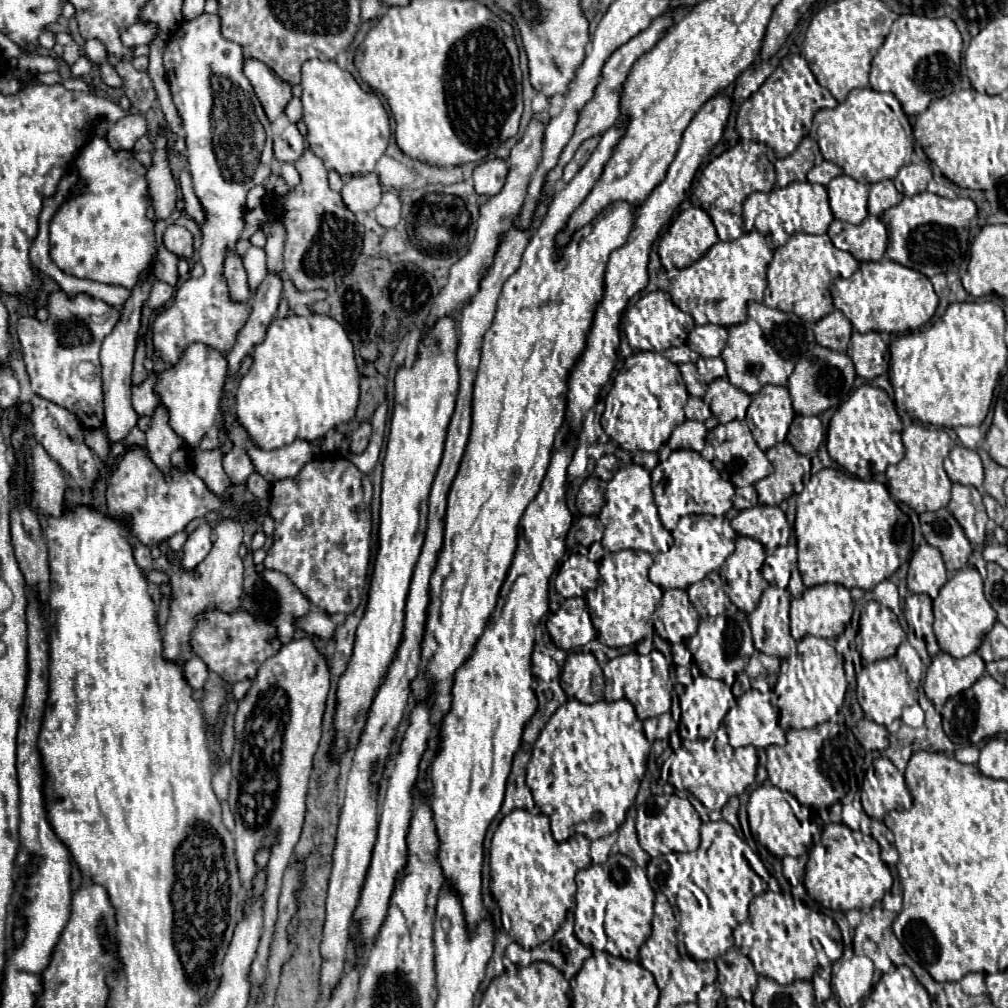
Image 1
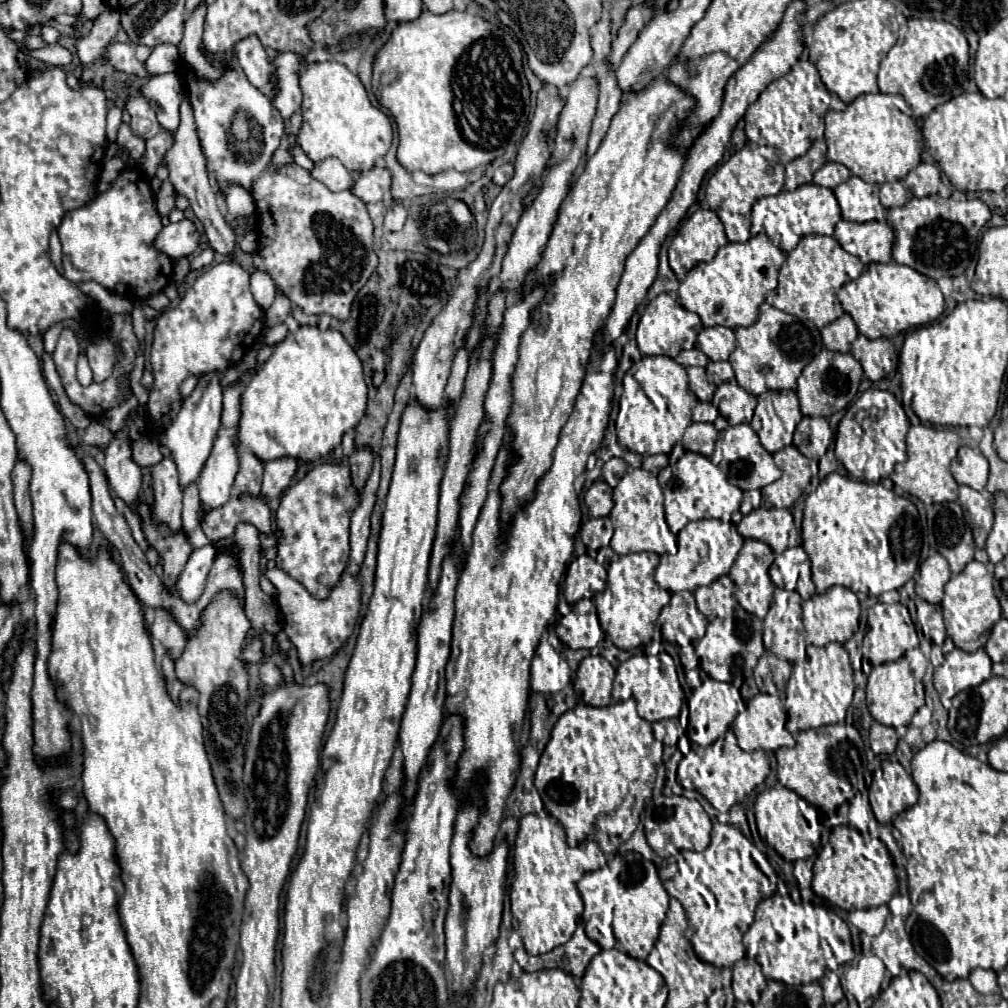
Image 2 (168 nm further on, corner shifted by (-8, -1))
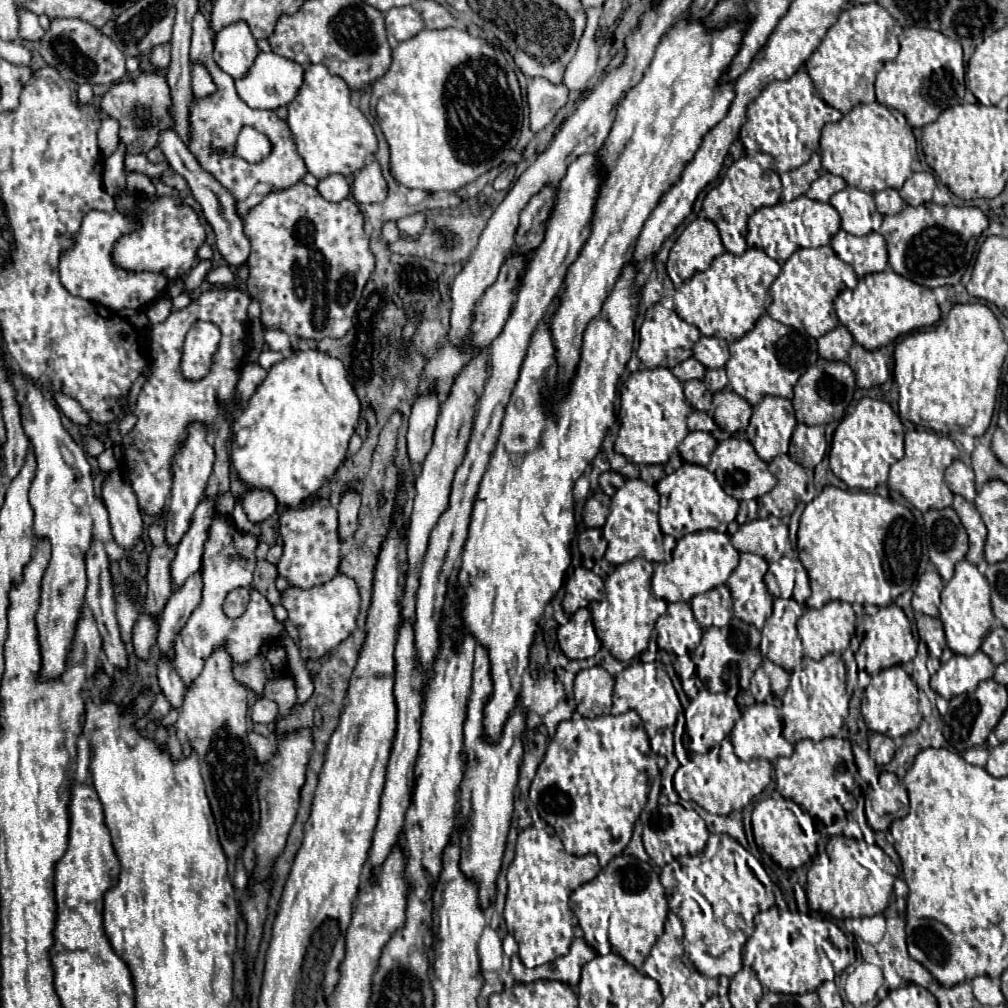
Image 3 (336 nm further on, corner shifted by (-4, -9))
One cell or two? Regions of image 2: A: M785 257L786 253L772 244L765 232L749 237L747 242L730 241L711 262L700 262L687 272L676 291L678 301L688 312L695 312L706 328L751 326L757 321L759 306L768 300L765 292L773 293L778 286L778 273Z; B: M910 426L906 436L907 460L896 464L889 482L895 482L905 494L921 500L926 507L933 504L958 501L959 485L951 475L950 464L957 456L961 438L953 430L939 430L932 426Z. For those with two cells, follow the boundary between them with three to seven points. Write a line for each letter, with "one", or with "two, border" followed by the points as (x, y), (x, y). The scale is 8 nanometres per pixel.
A: one
B: one

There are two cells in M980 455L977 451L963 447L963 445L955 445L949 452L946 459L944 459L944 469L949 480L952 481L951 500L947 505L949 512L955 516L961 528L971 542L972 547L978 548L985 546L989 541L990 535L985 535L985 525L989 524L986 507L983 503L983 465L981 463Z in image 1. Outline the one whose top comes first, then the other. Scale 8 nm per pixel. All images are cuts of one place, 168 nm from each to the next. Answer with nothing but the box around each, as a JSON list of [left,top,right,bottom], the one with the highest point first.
[[944,445,984,490],[947,483,990,547]]

